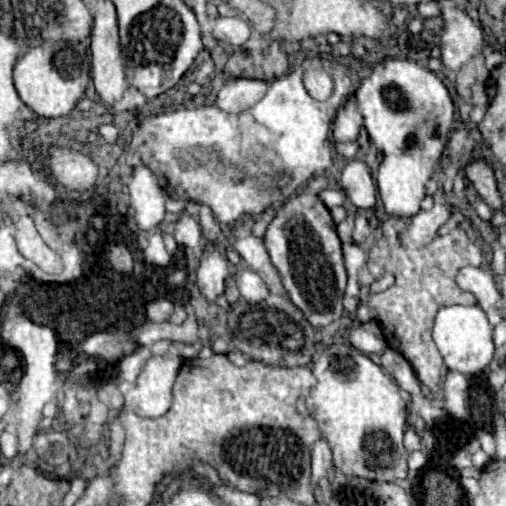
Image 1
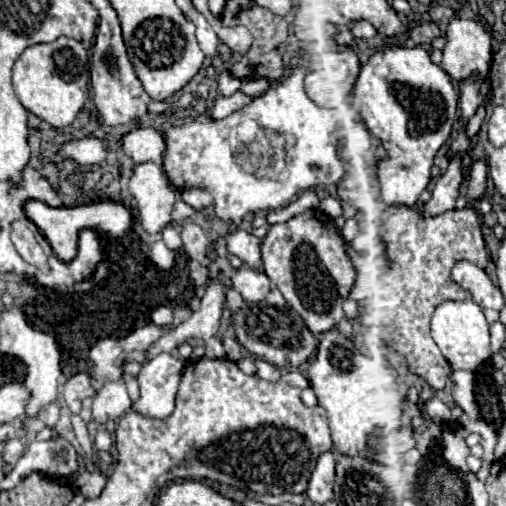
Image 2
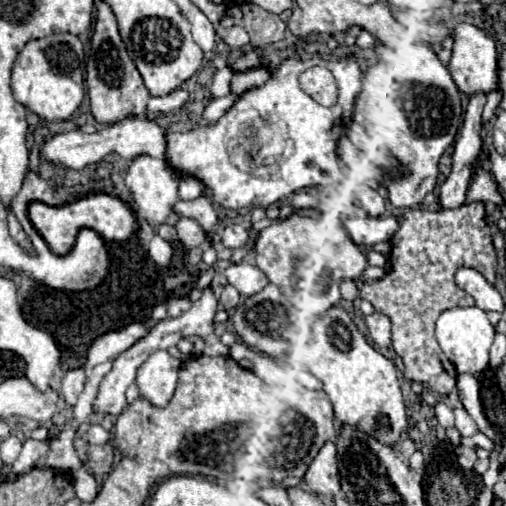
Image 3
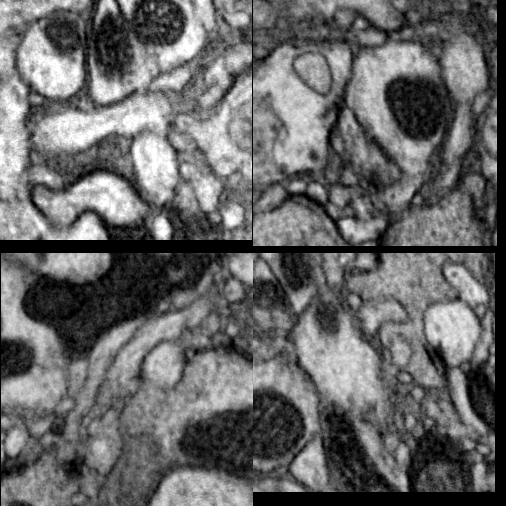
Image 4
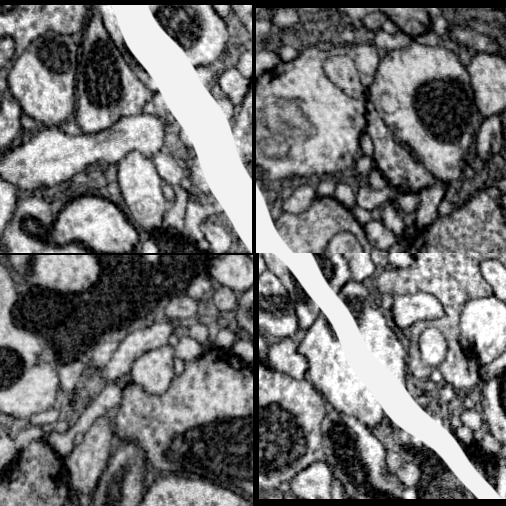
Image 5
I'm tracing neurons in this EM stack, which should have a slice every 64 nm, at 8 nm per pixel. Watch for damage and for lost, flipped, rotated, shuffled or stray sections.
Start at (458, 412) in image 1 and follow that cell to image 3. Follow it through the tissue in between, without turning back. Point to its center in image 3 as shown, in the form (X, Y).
(470, 390)

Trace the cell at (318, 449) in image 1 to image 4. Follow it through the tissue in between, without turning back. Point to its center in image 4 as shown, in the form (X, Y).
(310, 466)

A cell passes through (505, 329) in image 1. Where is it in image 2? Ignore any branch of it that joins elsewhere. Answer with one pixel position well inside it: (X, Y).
(497, 329)

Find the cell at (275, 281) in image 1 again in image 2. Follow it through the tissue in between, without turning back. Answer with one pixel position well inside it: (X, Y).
(241, 244)

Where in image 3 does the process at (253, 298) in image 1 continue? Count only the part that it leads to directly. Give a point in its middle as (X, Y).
(249, 280)

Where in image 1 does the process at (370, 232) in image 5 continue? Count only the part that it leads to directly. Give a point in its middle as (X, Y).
(361, 228)

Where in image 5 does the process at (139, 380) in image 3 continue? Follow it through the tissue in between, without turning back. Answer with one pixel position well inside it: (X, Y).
(153, 371)

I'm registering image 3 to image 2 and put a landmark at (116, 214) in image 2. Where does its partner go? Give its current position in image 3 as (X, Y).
(112, 212)

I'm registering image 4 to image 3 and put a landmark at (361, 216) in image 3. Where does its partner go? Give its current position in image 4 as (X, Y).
(351, 215)

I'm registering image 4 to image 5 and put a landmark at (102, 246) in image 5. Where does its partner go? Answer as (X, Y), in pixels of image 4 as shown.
(114, 220)

